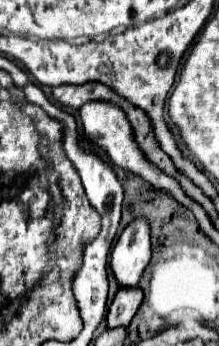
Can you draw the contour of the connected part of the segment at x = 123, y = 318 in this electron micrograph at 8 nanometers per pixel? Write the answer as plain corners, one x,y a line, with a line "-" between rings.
139,287
119,289
111,307
109,307
109,313
107,313
107,327
109,329
129,327
141,301
143,301
143,291

